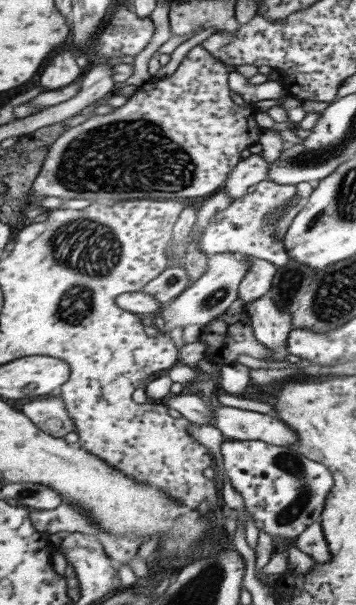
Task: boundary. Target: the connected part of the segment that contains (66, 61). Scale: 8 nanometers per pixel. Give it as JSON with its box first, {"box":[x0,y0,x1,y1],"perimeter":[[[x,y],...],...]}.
{"box":[38,50,83,90],"perimeter":[[[58,50],[54,54],[54,58],[50,58],[50,62],[46,62],[38,82],[42,88],[56,90],[79,80],[82,73],[83,71],[78,68],[68,50]]]}

